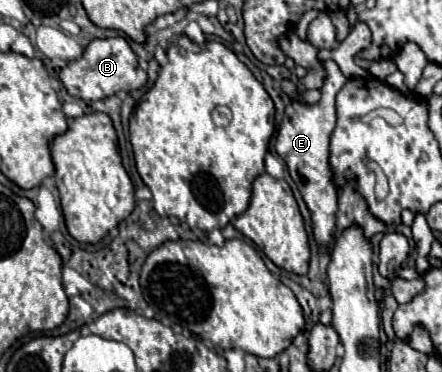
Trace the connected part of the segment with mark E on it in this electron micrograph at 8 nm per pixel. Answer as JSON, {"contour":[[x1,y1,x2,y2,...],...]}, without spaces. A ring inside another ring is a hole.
{"contour":[[333,59,325,61,327,77,325,85,321,87,321,99,315,105,305,105,293,101,285,107,285,117,277,133,275,151,289,167,293,181,297,183,313,219,313,233,319,245,327,245,335,233,335,219,337,219,337,185,329,165,329,139,335,129,335,95,345,85,345,75,339,71]]}

